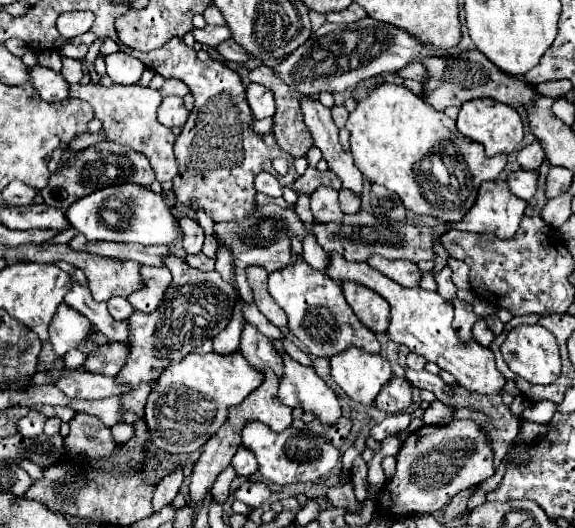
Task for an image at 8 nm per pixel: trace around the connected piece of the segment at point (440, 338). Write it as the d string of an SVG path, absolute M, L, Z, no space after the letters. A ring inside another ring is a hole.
M338 253L330 255L330 265L326 273L338 283L338 281L358 281L376 293L380 293L388 303L390 303L390 325L388 325L388 335L394 343L406 345L412 353L422 355L426 361L436 363L440 369L448 371L454 375L456 383L482 395L494 395L500 393L504 387L504 375L496 369L494 363L494 353L488 347L478 345L476 341L462 343L458 341L454 329L452 329L452 317L454 309L452 303L444 301L436 291L424 291L420 287L406 289L400 287L398 283L390 281L388 277L382 277L376 269L372 269L368 263L350 263L344 257L338 257Z

